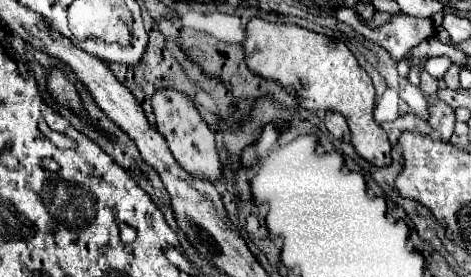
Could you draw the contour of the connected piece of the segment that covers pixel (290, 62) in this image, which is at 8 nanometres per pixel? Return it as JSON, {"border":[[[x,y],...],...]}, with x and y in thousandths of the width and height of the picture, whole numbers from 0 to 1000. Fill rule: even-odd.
{"border":[[[541,61],[524,83],[512,162],[533,264],[597,300],[609,336],[622,321],[643,394],[724,408],[745,466],[749,531],[762,567],[779,574],[796,603],[822,603],[830,588],[830,523],[822,509],[822,480],[792,430],[792,300],[728,148],[699,141],[631,90],[592,90]]]}

